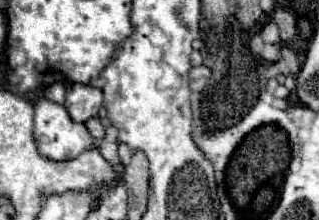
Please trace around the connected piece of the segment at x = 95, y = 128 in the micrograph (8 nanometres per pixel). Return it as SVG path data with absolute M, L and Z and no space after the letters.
M90 118L90 120L86 122L86 128L88 128L88 132L92 134L92 138L94 138L96 142L100 142L100 140L104 138L104 126L100 124L98 118Z

